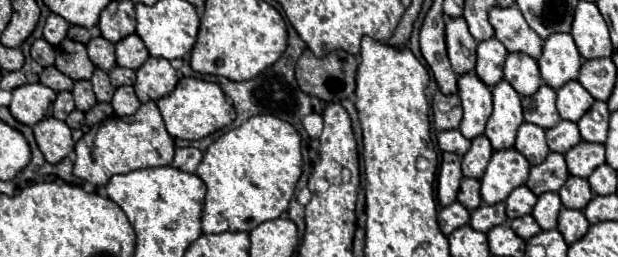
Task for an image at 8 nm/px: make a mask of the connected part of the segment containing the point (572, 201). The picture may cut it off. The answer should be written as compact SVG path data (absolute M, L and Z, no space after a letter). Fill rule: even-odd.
M568 176L566 184L560 188L558 196L566 208L582 210L592 200L592 190L590 190L588 180L578 178L578 176Z

